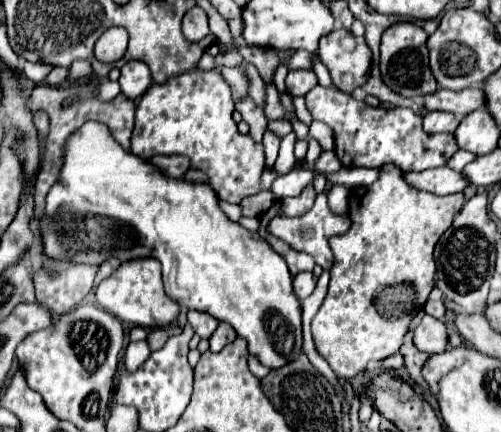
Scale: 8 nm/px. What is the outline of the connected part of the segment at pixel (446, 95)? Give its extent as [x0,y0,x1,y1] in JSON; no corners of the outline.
[424,88,484,118]

